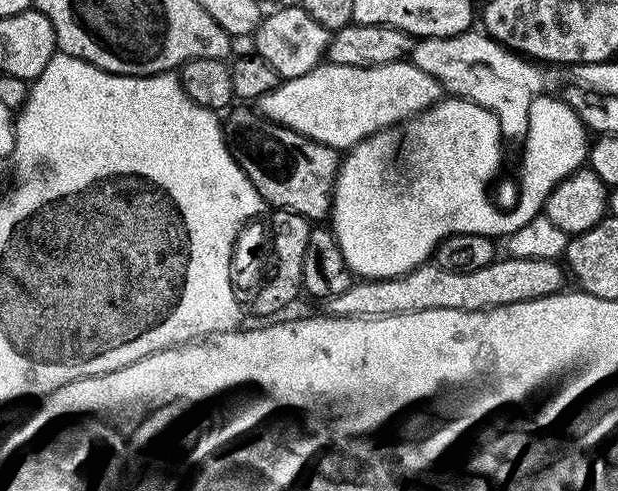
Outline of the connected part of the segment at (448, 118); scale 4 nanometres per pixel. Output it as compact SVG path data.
M543 94L531 102L529 135L525 157L521 160L521 178L517 201L513 208L500 209L491 199L491 185L501 168L503 139L500 122L483 106L470 100L442 98L426 112L411 117L403 124L385 128L374 136L360 140L344 153L333 184L331 227L339 250L354 277L363 280L386 280L407 274L426 263L448 236L483 234L508 238L527 222L542 215L551 190L560 180L570 176L586 163L591 136L585 123L571 110L564 99Z

